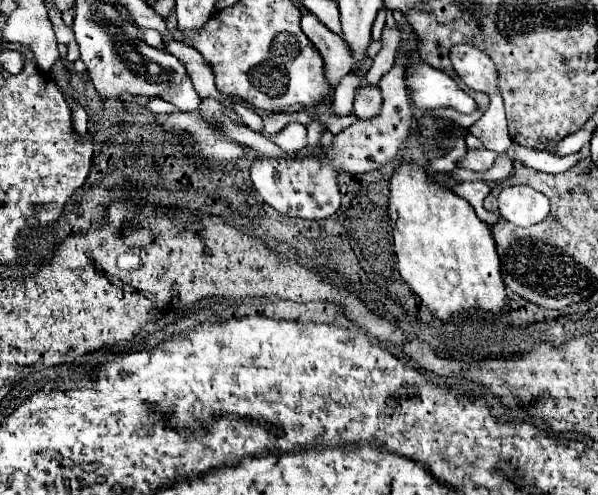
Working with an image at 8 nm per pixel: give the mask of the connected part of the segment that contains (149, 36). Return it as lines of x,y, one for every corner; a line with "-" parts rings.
144,30
144,32
142,32
142,38
144,38
146,44
150,44
150,46
154,46
154,48
162,48
162,50
166,48
162,36
160,36
158,32
154,32
154,30

